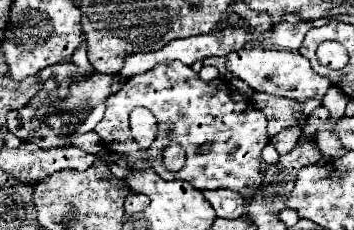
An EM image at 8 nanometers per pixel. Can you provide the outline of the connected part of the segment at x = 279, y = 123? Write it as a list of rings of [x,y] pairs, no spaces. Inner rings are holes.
[[[253,93],[251,97],[253,105],[259,107],[267,121],[269,121],[269,135],[277,135],[281,129],[291,127],[291,125],[303,125],[305,117],[312,113],[315,105],[322,105],[321,101],[311,99],[311,101],[301,101],[301,107],[295,105],[295,101],[289,101],[279,95],[269,95],[269,93]]]

